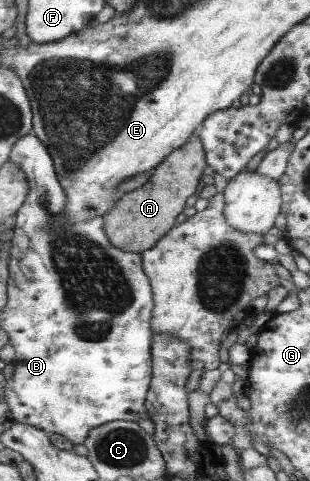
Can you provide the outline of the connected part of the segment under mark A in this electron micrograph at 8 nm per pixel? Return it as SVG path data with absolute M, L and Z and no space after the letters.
M194 132L192 138L184 147L174 151L168 158L160 164L152 174L152 178L143 184L141 188L133 190L132 193L126 193L117 202L116 208L106 215L106 234L108 234L110 244L114 248L120 248L122 252L138 252L140 254L155 248L160 240L164 239L178 224L178 216L184 212L186 202L190 196L198 195L202 187L202 176L204 176L204 168L206 168L206 152L204 152L204 144L200 133Z

